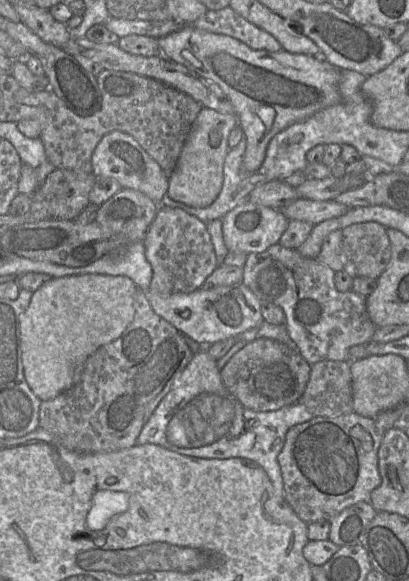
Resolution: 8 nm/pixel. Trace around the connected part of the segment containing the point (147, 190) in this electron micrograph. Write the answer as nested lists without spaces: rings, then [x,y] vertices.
[[[111,131],[102,137],[92,154],[91,165],[97,179],[115,179],[122,189],[139,191],[157,204],[167,192],[169,178],[161,167],[132,136],[122,131]]]

